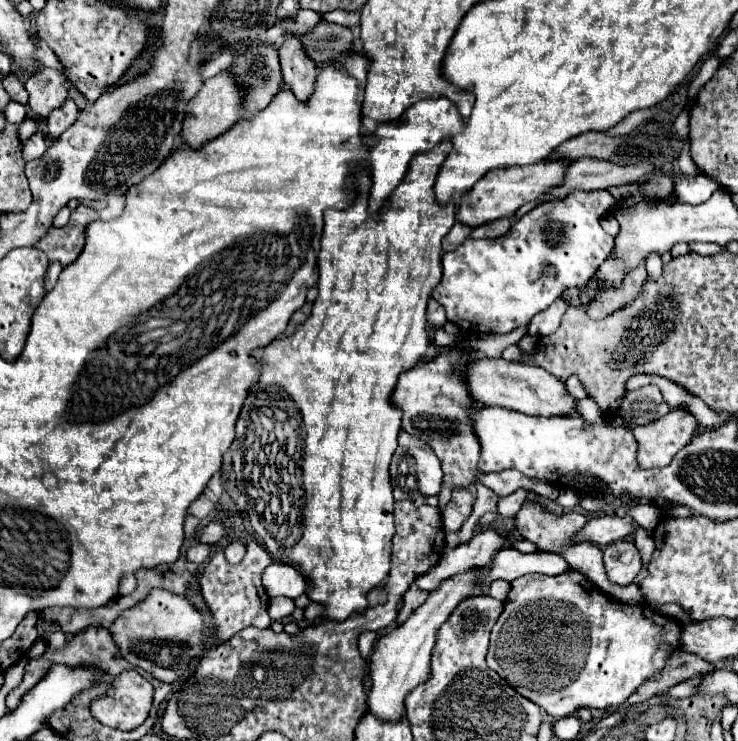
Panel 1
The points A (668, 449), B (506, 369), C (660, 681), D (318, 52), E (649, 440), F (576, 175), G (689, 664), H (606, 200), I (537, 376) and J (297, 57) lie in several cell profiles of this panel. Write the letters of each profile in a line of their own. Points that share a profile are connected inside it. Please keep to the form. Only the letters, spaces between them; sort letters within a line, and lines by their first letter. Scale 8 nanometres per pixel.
A E
B I
C G
D
F
H
J

